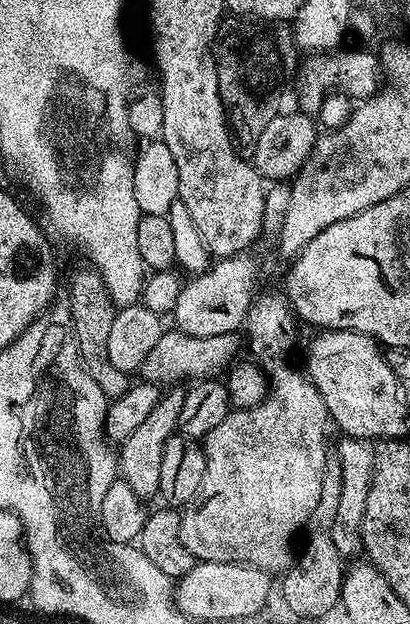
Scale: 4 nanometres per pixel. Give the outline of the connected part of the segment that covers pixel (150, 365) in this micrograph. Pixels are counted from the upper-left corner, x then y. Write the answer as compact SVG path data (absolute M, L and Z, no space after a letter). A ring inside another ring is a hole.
M176 327L170 328L170 330L170 333L169 330L162 332L159 343L155 343L154 349L147 354L147 359L143 359L139 370L142 382L158 387L169 387L174 383L185 383L181 381L213 379L238 356L238 354L236 355L237 339L239 339L237 333L196 337L187 335Z

